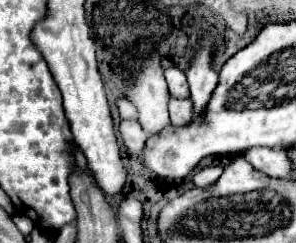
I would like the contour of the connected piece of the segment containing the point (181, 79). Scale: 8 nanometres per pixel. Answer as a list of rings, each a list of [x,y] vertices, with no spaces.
[[[169,67],[165,69],[165,79],[169,83],[169,93],[171,95],[177,95],[177,99],[183,99],[183,97],[189,97],[189,87],[187,87],[187,79],[185,79],[185,73],[177,67]]]

